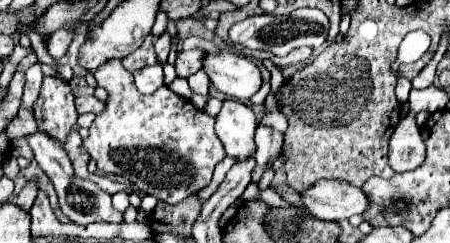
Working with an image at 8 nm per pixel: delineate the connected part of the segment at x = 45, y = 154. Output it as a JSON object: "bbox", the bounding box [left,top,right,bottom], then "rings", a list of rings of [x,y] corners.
{"bbox":[27,131,121,225],"rings":[[[37,131],[37,133],[31,133],[27,135],[27,143],[29,147],[33,149],[35,153],[35,161],[39,163],[39,167],[49,175],[49,179],[53,181],[55,185],[55,191],[57,191],[57,197],[59,197],[59,207],[61,211],[75,223],[81,223],[81,225],[87,225],[87,223],[95,223],[95,221],[109,221],[109,223],[121,223],[121,213],[113,209],[111,205],[111,195],[101,191],[95,183],[91,181],[83,181],[83,179],[77,179],[75,173],[73,173],[73,167],[71,167],[71,161],[65,153],[65,149],[51,141],[49,135]]]}

